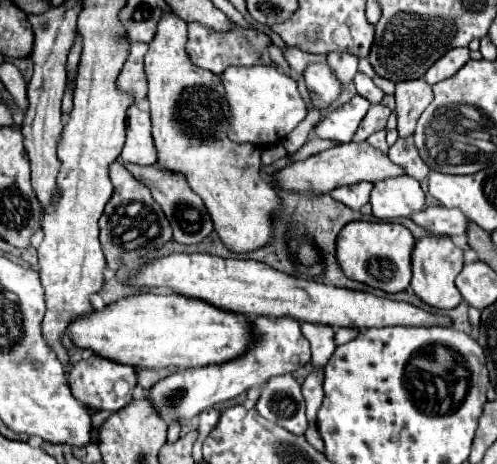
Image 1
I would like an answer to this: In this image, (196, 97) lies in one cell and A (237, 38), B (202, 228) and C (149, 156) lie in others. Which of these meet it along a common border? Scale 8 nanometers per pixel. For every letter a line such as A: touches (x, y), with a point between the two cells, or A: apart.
A: touches (190, 58)
B: touches (191, 189)
C: touches (152, 136)

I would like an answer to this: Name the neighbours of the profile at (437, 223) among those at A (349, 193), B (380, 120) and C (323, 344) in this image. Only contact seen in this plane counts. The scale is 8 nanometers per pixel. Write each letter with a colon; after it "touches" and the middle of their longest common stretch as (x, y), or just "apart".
A: apart
B: apart
C: apart

